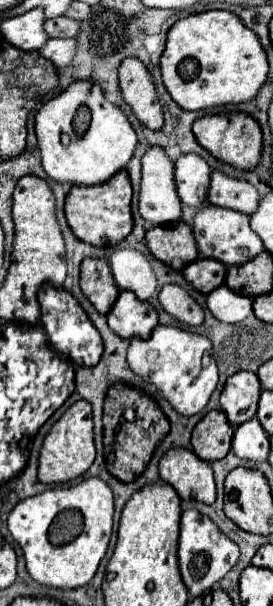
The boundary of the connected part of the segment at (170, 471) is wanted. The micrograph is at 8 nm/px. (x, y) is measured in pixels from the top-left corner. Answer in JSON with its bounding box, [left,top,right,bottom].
[159,448,215,504]

